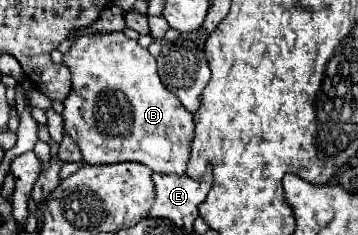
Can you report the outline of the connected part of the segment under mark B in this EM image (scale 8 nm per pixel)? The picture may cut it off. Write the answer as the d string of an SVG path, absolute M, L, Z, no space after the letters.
M123 33L81 35L63 55L63 65L71 73L71 91L63 101L65 133L69 133L79 145L85 163L105 165L119 161L137 161L147 165L155 173L185 173L195 127L193 115L189 111L183 111L179 99L175 99L175 95L171 95L163 87L157 75L155 57L145 47L125 37Z

